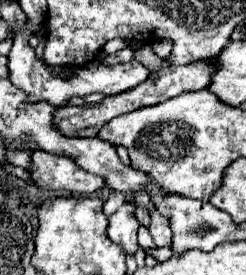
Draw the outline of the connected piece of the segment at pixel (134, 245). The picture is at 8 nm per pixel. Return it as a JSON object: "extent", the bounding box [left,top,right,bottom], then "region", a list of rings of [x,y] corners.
{"extent":[108,204,138,256],"region":[[[122,204],[108,220],[108,236],[112,242],[120,244],[124,248],[124,252],[128,256],[132,256],[138,250],[138,240],[136,240],[136,232],[138,232],[138,220],[134,216],[136,206],[130,204]]]}

